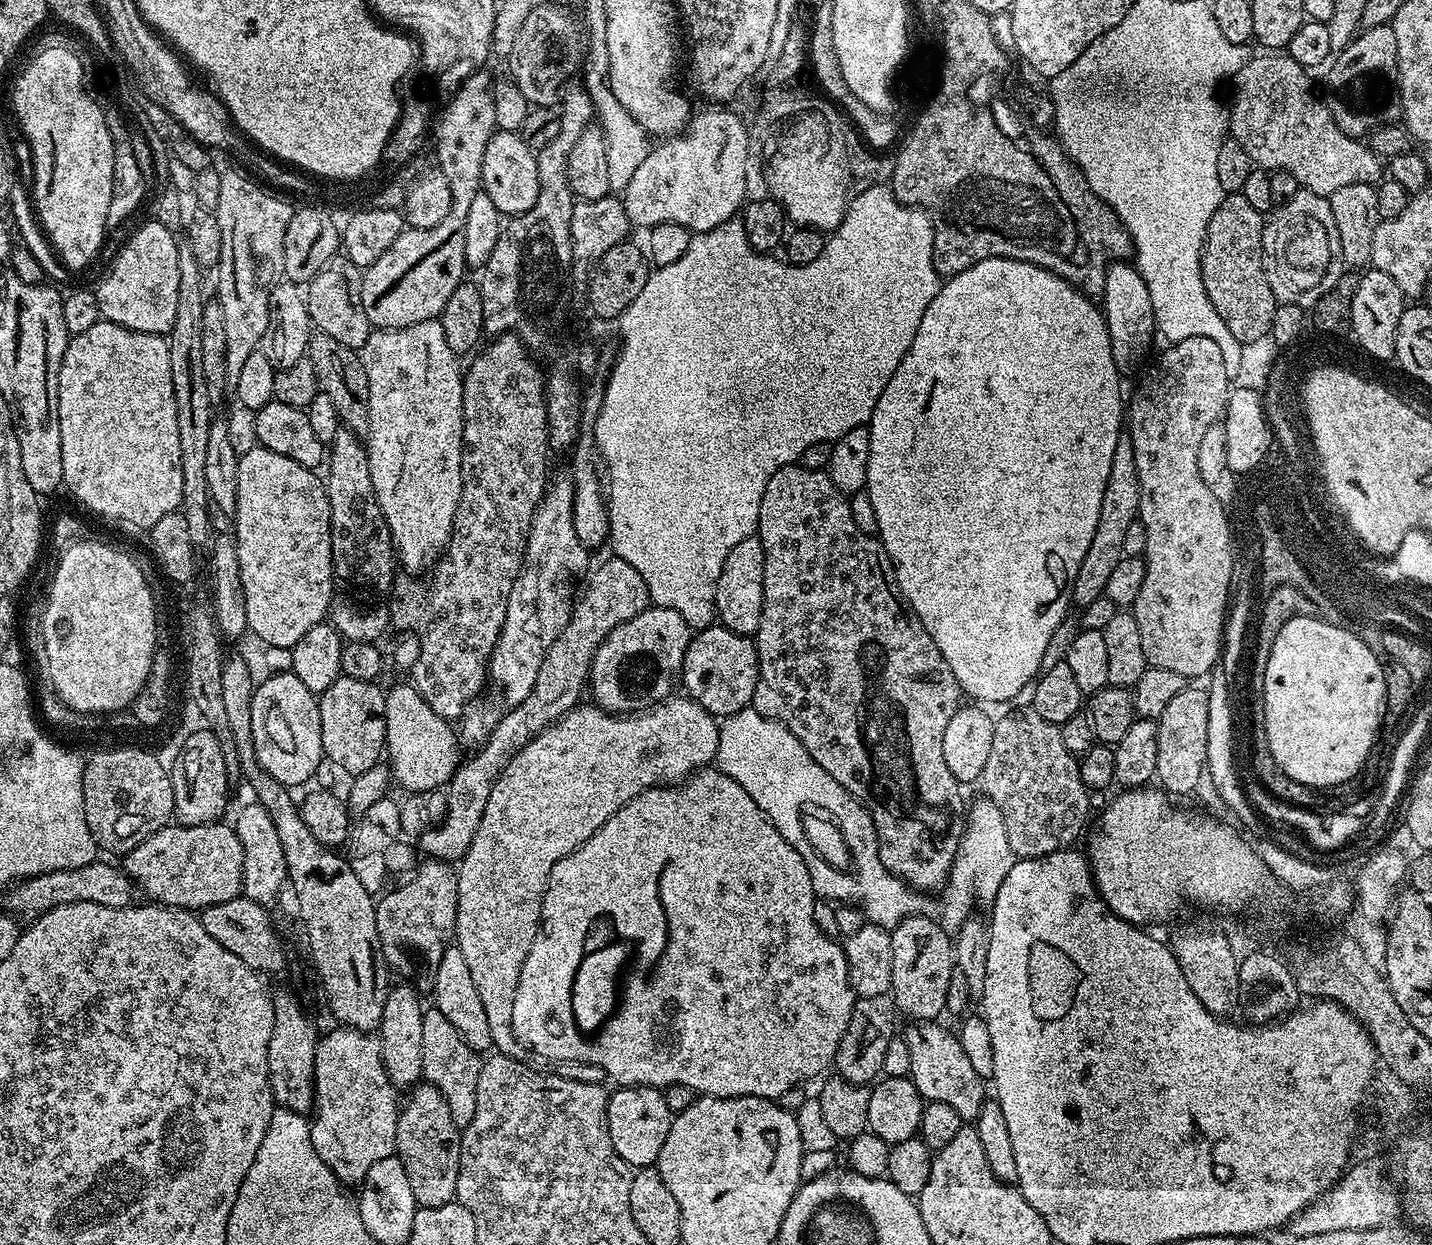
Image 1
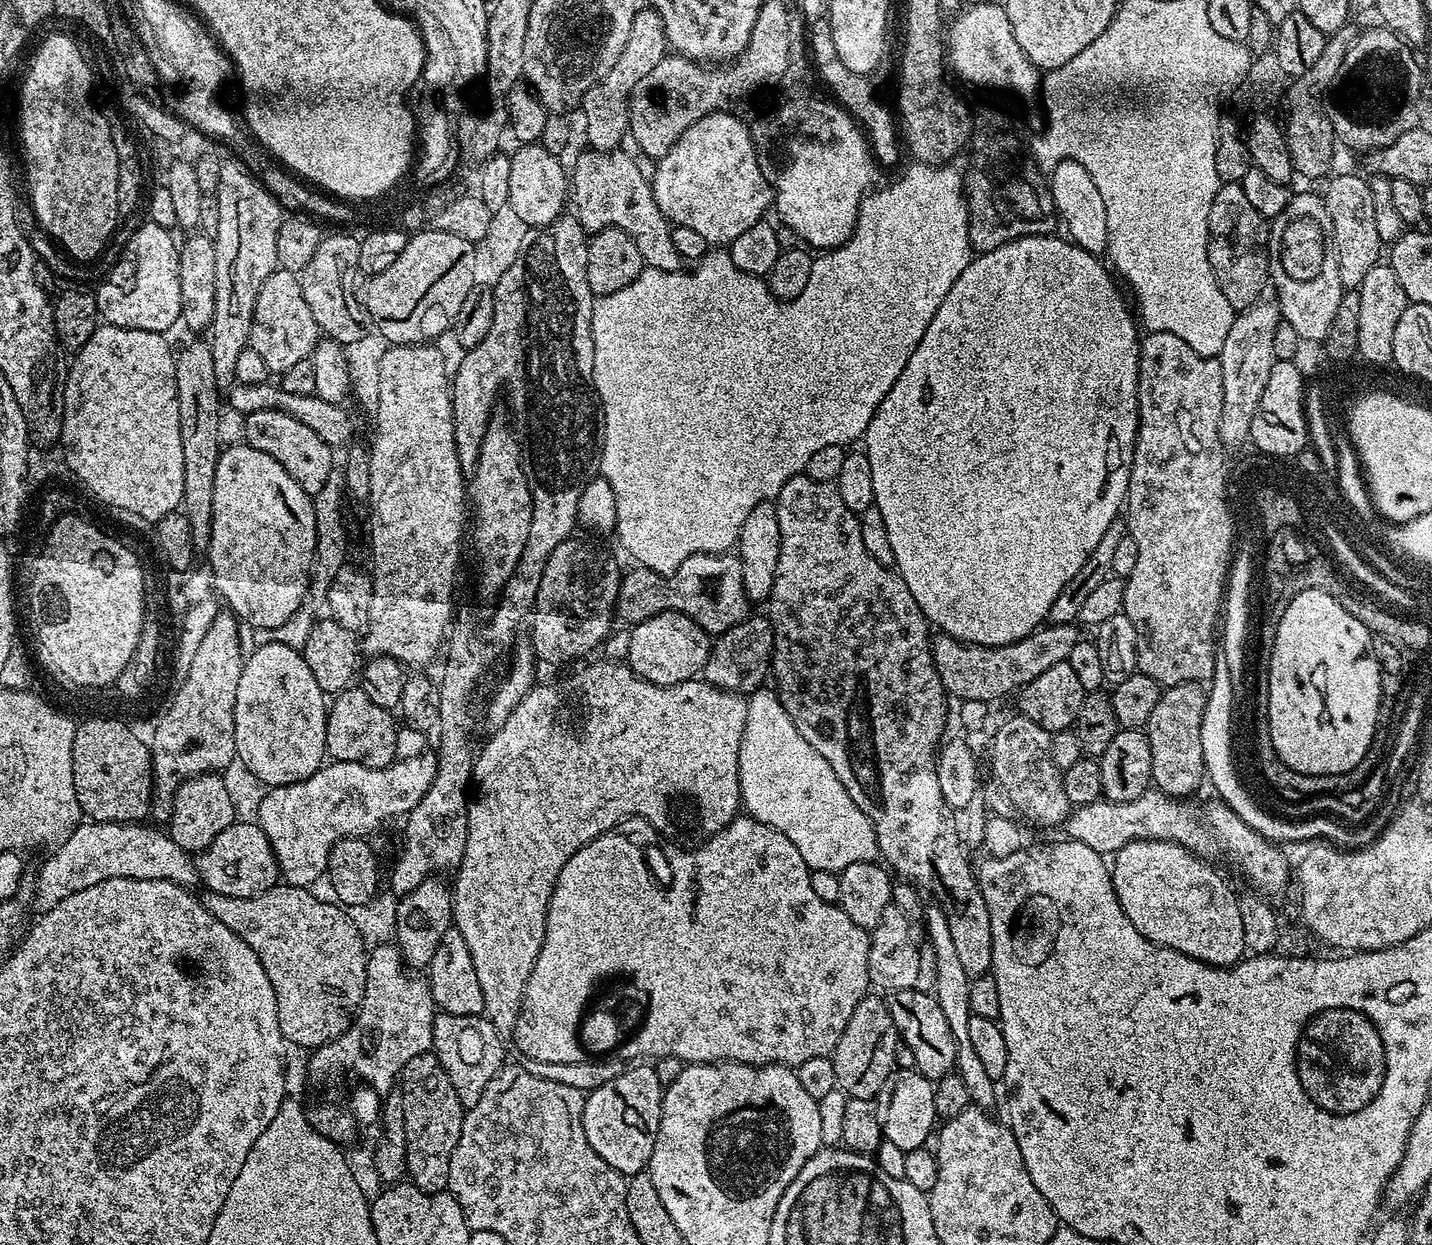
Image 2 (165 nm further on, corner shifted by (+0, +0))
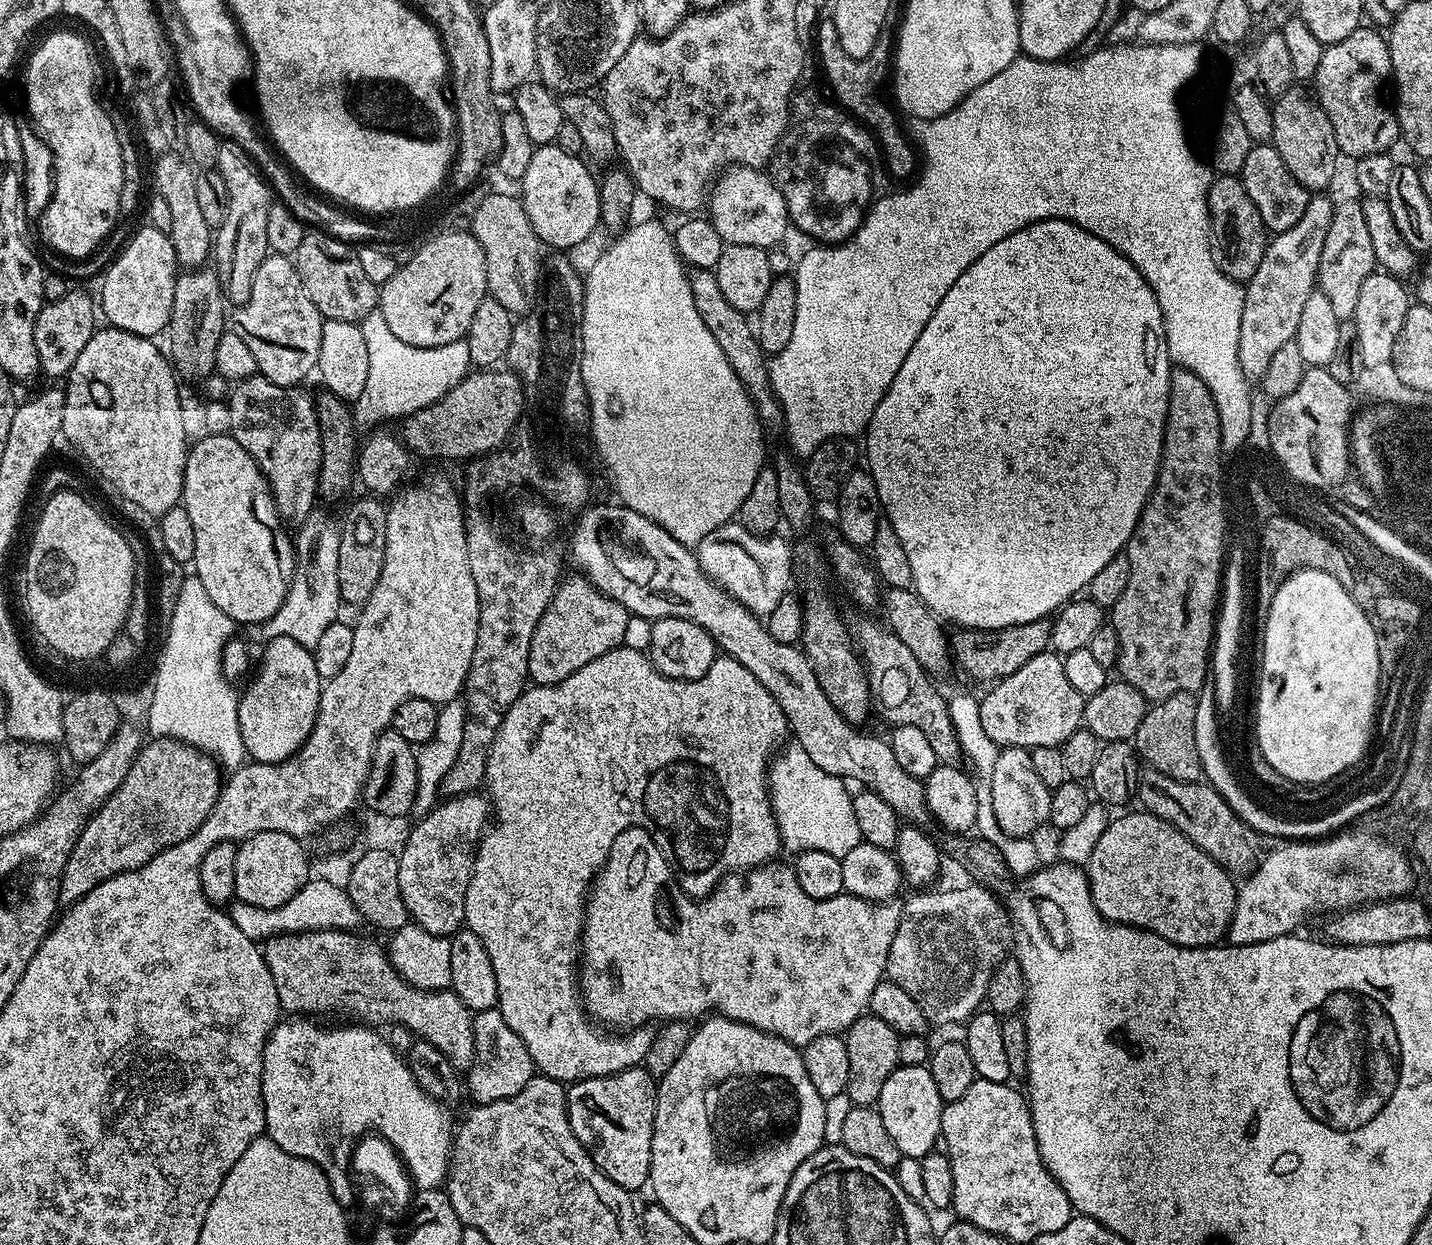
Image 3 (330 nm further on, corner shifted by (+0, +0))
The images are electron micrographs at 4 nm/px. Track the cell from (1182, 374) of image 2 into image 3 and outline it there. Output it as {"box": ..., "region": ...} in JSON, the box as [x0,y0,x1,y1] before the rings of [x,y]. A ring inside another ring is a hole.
{"box":[1110,367,1226,702],"region":[[[1177,367],[1170,378],[1170,398],[1168,399],[1168,417],[1166,418],[1166,430],[1164,431],[1164,453],[1160,459],[1160,486],[1157,488],[1156,499],[1149,504],[1148,510],[1144,513],[1143,524],[1140,524],[1139,531],[1133,531],[1128,540],[1126,555],[1130,562],[1130,578],[1126,582],[1126,590],[1122,590],[1122,598],[1110,610],[1110,623],[1118,634],[1118,646],[1120,647],[1120,659],[1118,661],[1119,679],[1125,680],[1134,690],[1138,690],[1144,699],[1149,702],[1165,700],[1179,692],[1199,693],[1205,687],[1204,680],[1207,674],[1204,673],[1204,654],[1207,651],[1209,625],[1211,623],[1212,597],[1215,595],[1216,577],[1222,573],[1222,565],[1225,563],[1226,552],[1220,546],[1221,536],[1221,510],[1220,498],[1217,496],[1216,478],[1222,474],[1220,467],[1220,423],[1218,422],[1218,410],[1214,406],[1214,398],[1198,378],[1190,370]]]}

